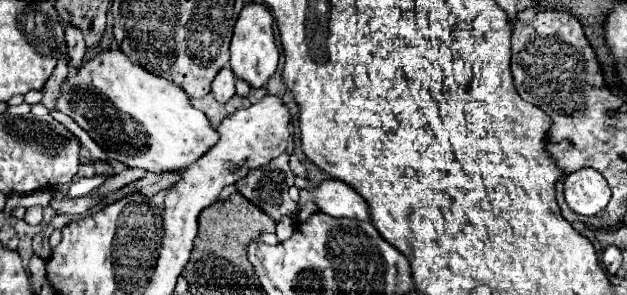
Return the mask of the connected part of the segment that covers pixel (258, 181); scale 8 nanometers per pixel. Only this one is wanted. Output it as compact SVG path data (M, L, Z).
M282 153L280 157L284 159L274 159L272 163L250 171L236 183L238 193L270 215L276 223L282 217L294 213L298 207L288 195L288 189L294 183L294 175L288 167L288 155Z

